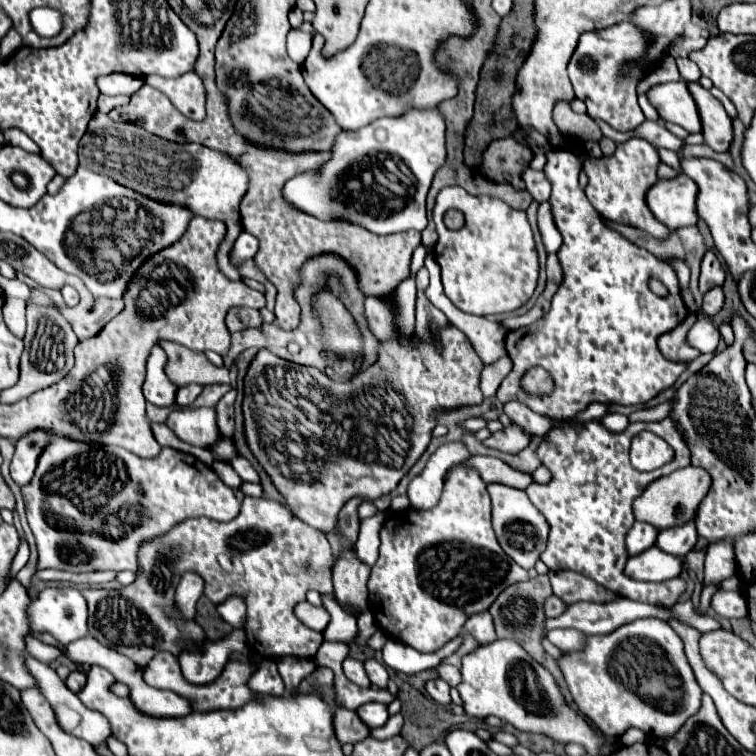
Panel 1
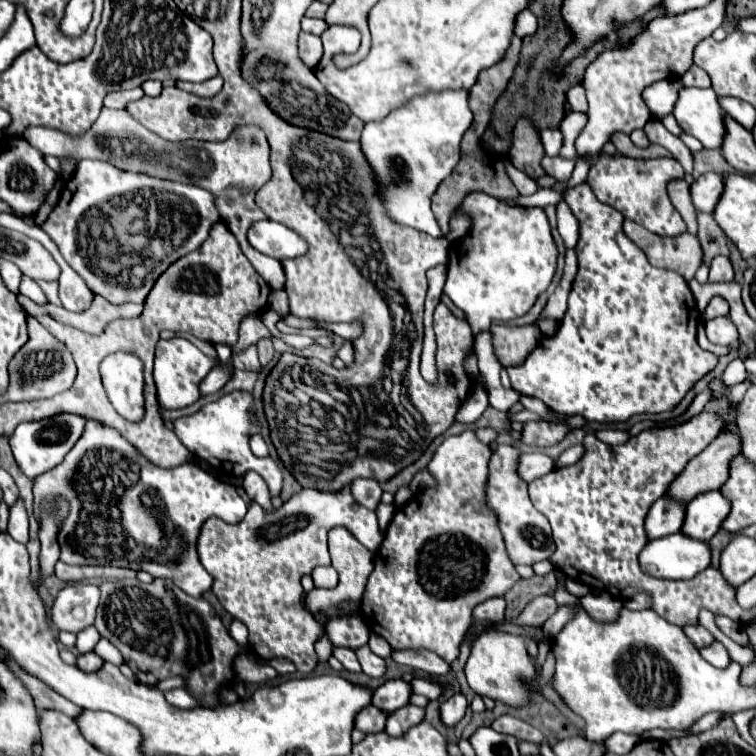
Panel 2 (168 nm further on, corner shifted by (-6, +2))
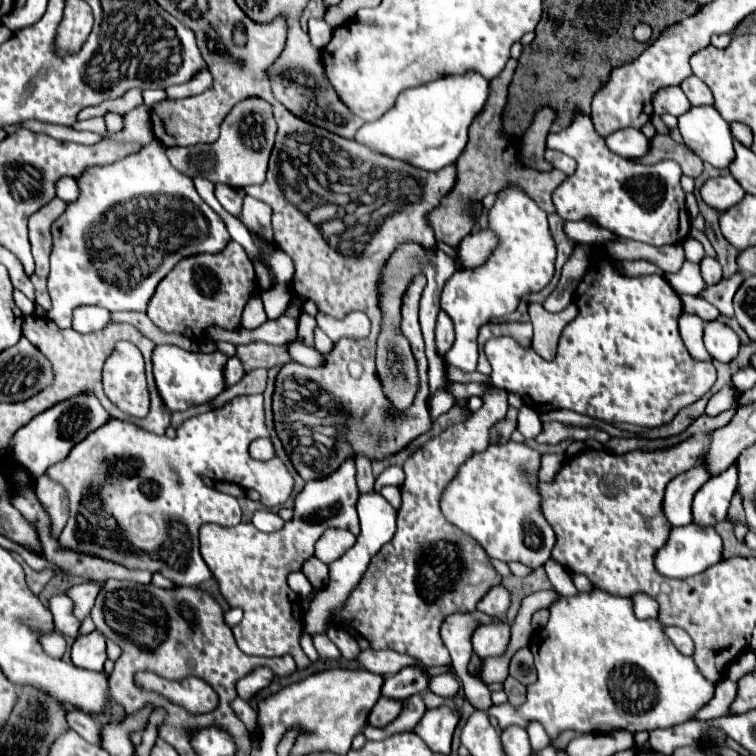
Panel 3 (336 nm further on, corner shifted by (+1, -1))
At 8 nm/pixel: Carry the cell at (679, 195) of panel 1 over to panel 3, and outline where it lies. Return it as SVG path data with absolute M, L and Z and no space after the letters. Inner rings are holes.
M724 174L718 178L708 178L700 188L702 200L718 212L724 212L730 206L738 204L744 198L744 194L746 192L742 190L742 186L730 174Z

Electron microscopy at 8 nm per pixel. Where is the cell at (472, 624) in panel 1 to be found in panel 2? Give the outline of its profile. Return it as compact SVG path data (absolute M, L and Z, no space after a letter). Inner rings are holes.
M493 597L493 599L487 599L487 601L479 603L473 611L473 617L501 621L505 617L505 599L503 597Z

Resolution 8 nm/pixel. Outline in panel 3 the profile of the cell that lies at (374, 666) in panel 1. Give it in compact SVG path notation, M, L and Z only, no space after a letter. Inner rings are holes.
M328 628L328 638L330 640L334 640L334 644L340 648L340 652L342 652L342 658L346 658L346 660L356 660L358 658L358 654L360 654L360 646L358 646L358 642L352 638L352 636L348 636L348 632L344 632L342 628Z

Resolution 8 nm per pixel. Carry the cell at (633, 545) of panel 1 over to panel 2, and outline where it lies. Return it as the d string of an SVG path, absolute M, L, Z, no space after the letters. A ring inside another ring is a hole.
M663 495L659 501L653 503L647 519L645 519L645 531L649 539L659 539L671 533L681 531L685 517L685 503L679 503L671 499L669 495Z

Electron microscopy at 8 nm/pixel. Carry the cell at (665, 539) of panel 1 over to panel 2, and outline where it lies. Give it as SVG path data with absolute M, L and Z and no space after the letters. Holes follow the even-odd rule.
M721 491L699 493L687 505L687 517L681 531L693 539L709 541L721 529L721 523L729 511L731 503Z

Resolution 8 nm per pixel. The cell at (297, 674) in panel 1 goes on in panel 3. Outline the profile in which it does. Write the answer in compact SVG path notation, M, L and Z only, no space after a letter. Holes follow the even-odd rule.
M378 492L362 494L358 498L358 516L360 516L360 530L362 532L360 532L354 548L348 550L340 560L330 564L330 582L328 582L328 586L324 588L324 592L316 592L316 596L310 602L308 612L304 616L304 632L308 632L310 636L326 634L326 630L330 626L338 626L336 620L332 620L332 612L340 612L340 608L344 608L348 596L352 594L352 590L360 582L360 576L364 574L370 558L384 546L384 542L388 542L394 536L396 510L384 500L382 494L378 494Z

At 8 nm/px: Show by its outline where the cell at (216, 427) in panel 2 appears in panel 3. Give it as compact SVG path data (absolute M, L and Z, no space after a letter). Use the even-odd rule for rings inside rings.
M260 394L236 396L222 408L188 418L182 428L176 430L174 440L168 436L154 436L148 430L134 428L130 422L110 418L104 426L100 426L98 430L88 434L80 444L76 444L62 462L46 470L46 476L50 480L66 488L70 500L70 518L60 534L60 546L100 556L116 564L124 564L130 570L148 570L152 574L158 572L176 586L196 588L198 584L206 582L210 578L210 570L198 550L198 528L204 522L236 526L240 524L242 512L234 496L208 488L200 480L200 474L206 474L212 480L236 482L246 490L256 490L260 494L260 502L266 508L284 504L294 486L290 472L279 457L263 462L250 458L248 454L248 446L254 438L268 436L268 430L264 426L264 414L260 414L258 410L262 410Z

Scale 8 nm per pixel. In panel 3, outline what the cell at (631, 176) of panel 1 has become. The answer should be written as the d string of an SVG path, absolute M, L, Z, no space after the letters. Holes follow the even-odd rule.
M576 114L570 126L562 132L548 134L546 148L560 150L572 156L578 164L576 172L552 192L552 202L560 218L582 220L594 216L602 228L652 246L678 244L688 238L690 216L684 204L684 190L680 188L682 170L676 162L664 160L644 166L610 152L604 140L596 136L592 120L586 114Z

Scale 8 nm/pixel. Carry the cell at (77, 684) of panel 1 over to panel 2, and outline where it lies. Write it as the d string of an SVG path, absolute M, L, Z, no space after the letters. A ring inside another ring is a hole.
M89 651L89 653L85 653L85 655L79 655L77 665L79 665L83 671L97 671L97 669L103 665L103 659L101 659L95 651Z

